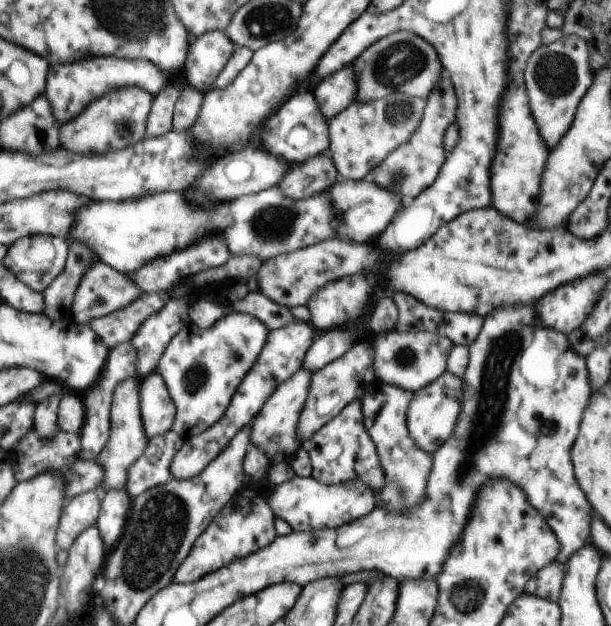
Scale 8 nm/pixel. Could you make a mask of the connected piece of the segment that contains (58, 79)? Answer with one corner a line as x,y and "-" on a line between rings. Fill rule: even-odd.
86,58
86,60
74,62
74,64
54,66
52,72
48,74
48,87
45,95
52,104
54,116
62,126
69,123
70,120
78,118
78,114
84,112
86,104
99,99
110,90
116,90
122,86
134,86
148,91
155,97
166,84
174,80
170,78
170,74
166,75
165,71
162,71
153,62
118,60
118,58

